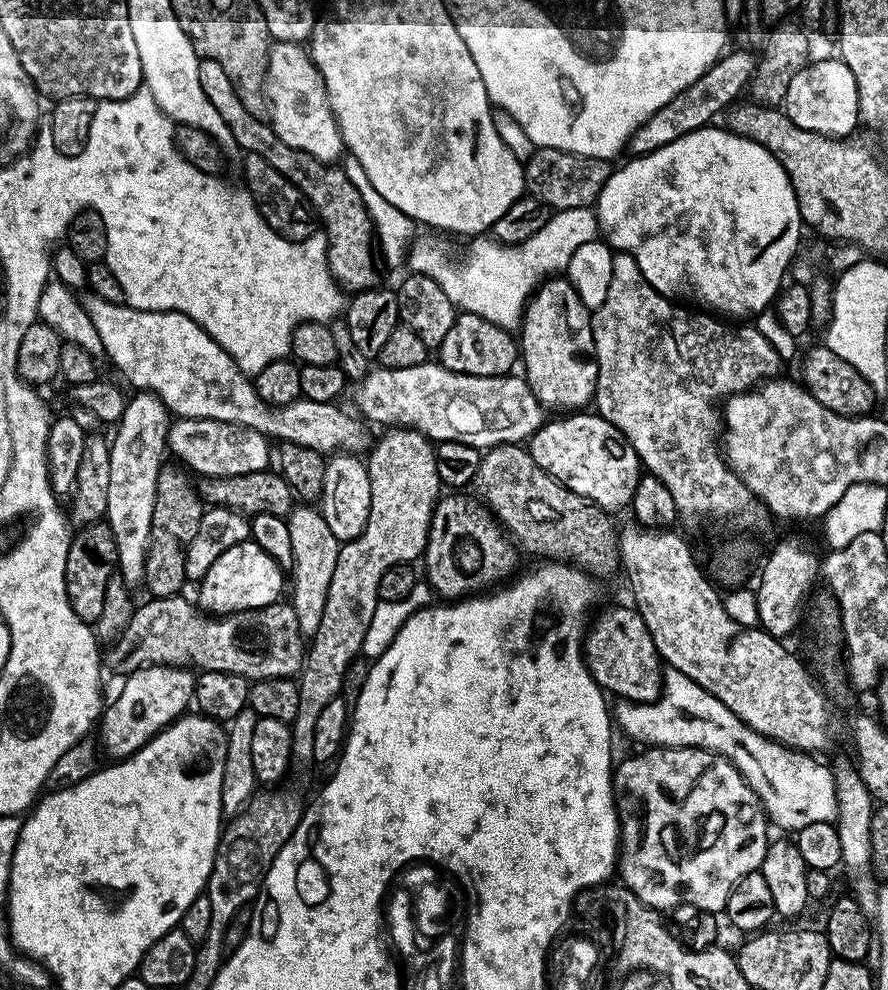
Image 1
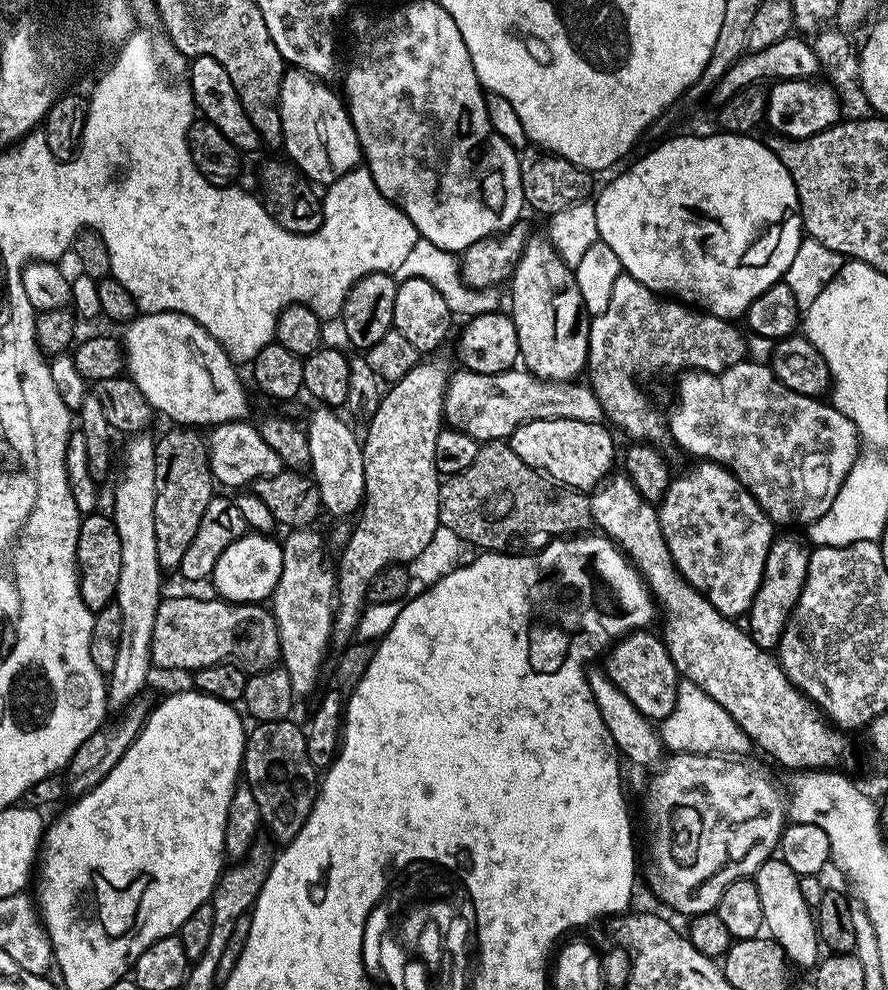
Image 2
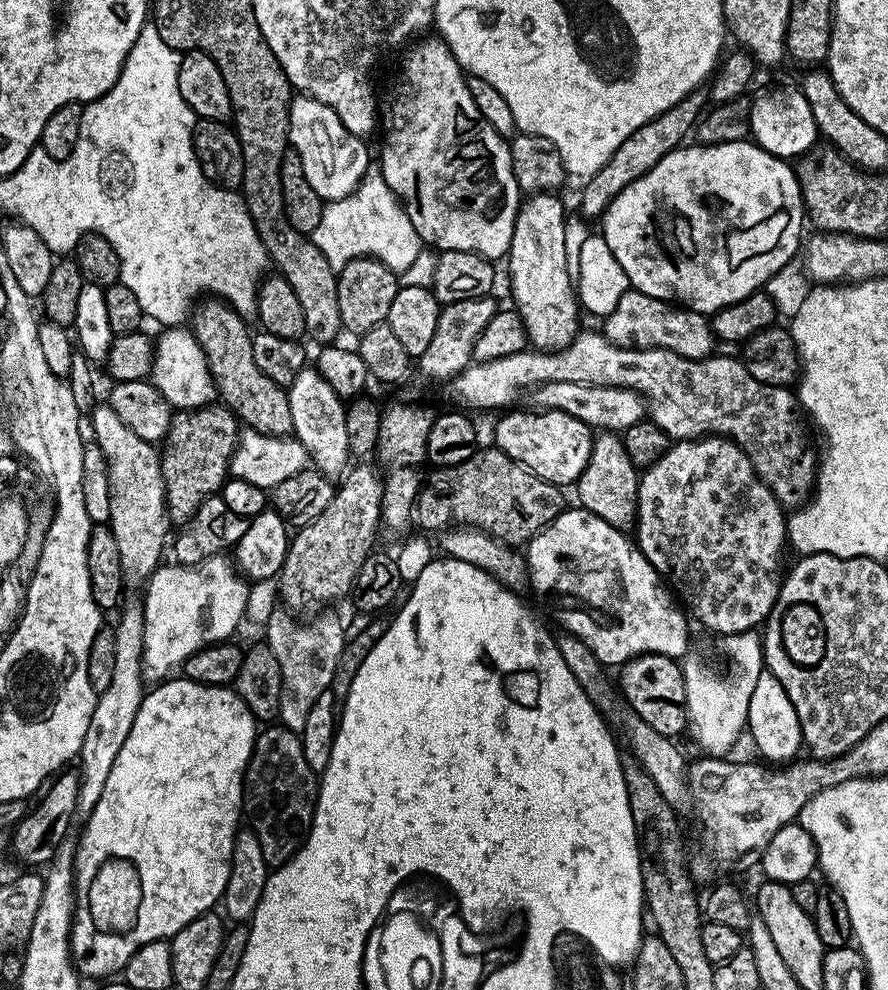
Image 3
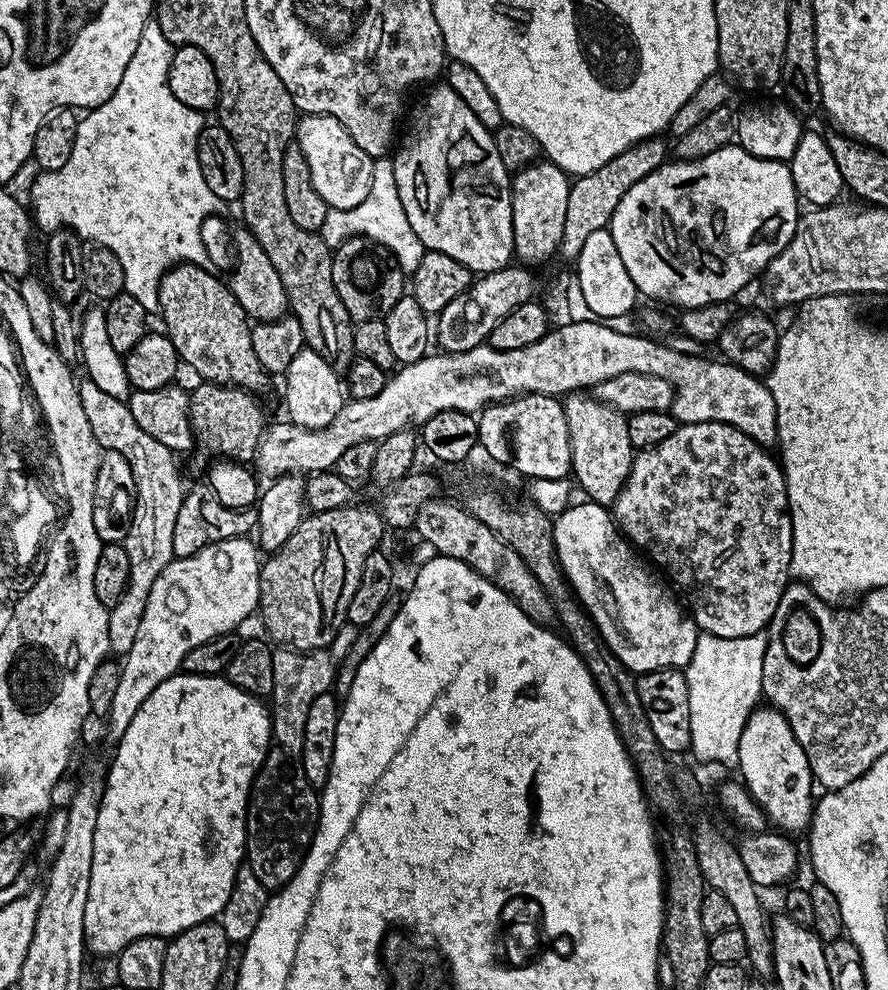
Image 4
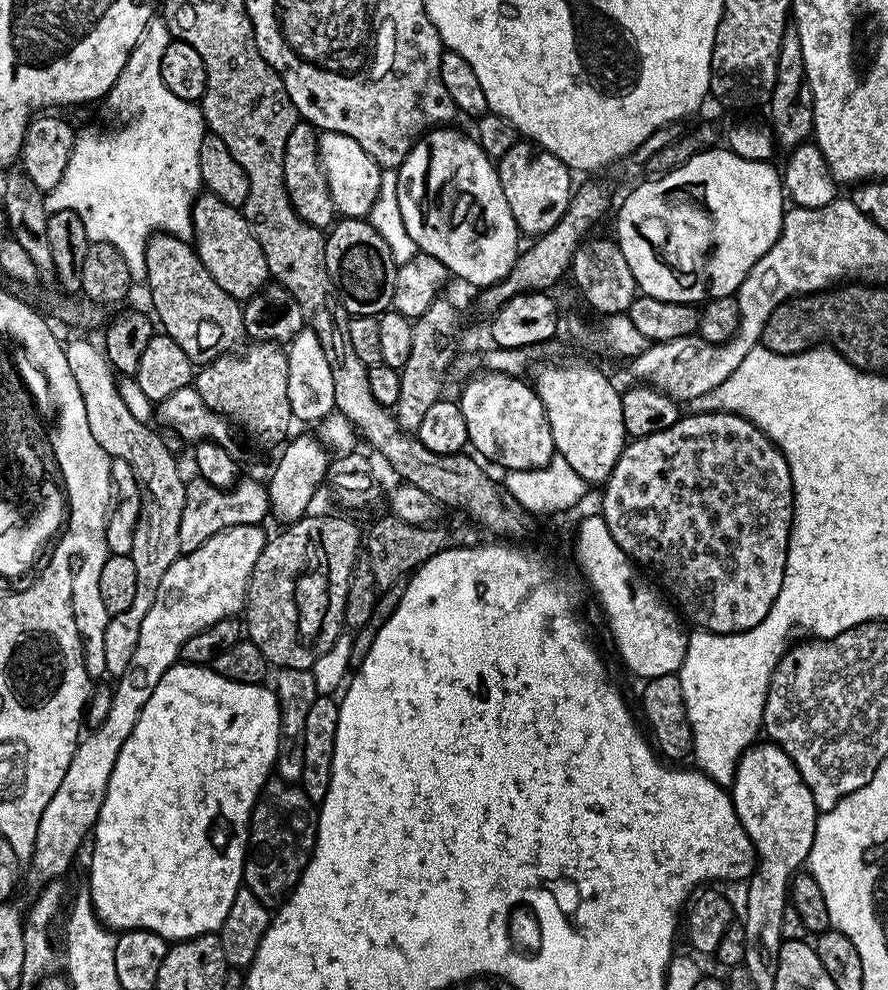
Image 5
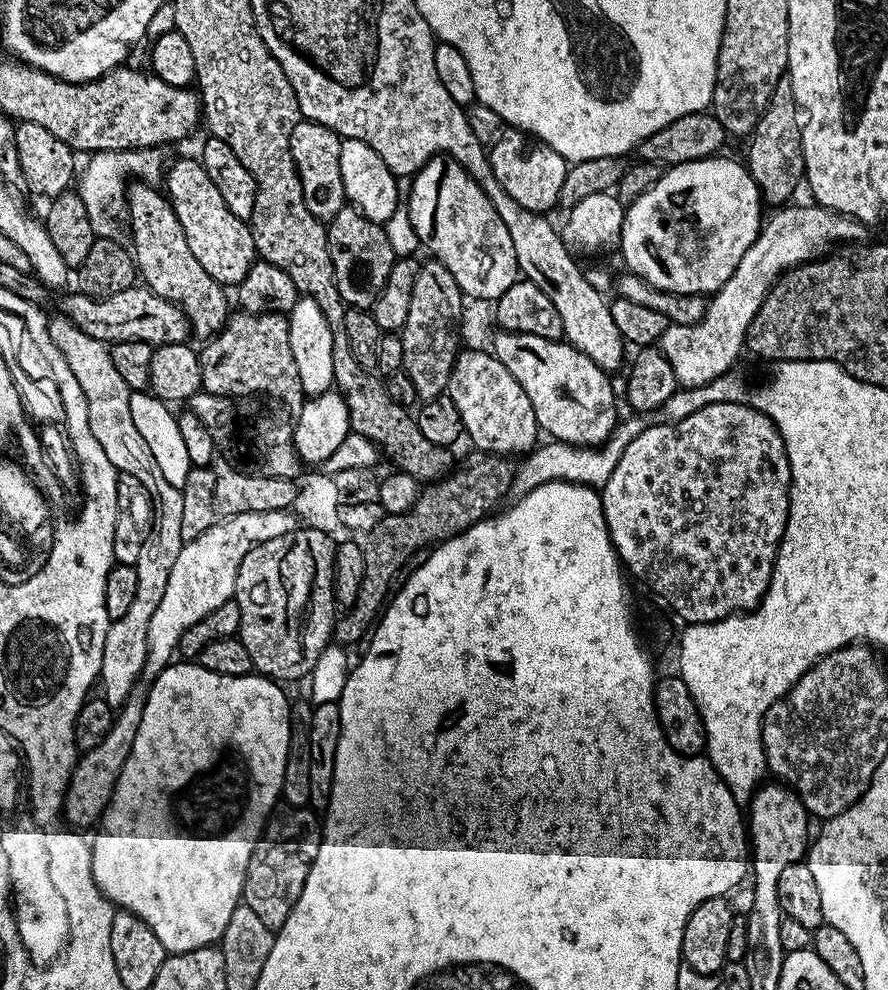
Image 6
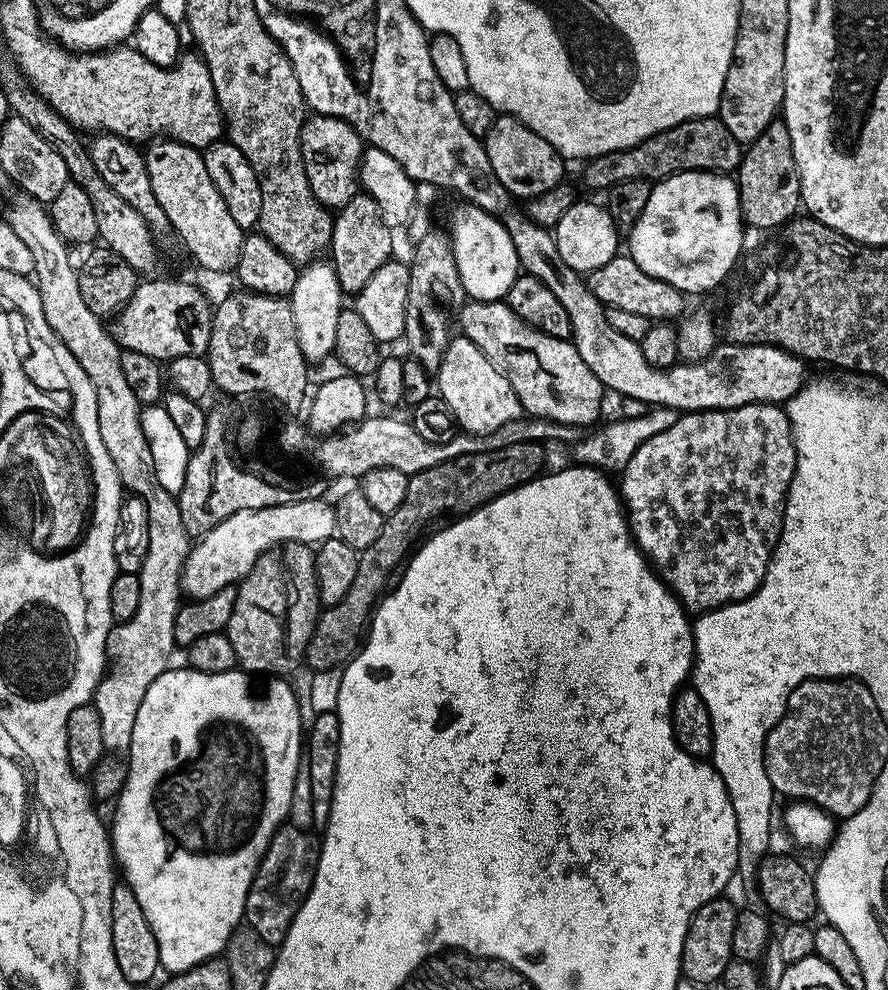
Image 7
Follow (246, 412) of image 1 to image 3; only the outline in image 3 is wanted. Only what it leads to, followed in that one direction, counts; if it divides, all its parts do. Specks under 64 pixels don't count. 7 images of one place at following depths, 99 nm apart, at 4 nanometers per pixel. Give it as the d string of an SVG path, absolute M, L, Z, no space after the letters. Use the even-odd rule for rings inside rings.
M168 326L161 332L164 333L160 337L157 335L154 340L156 353L152 363L151 384L176 410L204 408L207 404L213 403L218 396L216 384L212 380L206 354L195 336L184 326Z

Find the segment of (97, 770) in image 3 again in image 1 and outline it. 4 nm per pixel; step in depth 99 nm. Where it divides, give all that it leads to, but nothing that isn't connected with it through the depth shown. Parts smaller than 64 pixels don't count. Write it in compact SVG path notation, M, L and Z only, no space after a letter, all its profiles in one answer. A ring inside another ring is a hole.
M137 391L129 399L116 432L110 436L110 488L107 491L106 523L116 543L118 575L130 586L144 583L144 567L148 553L150 526L154 518L154 498L158 490L158 474L168 448L170 413L168 407L153 394Z

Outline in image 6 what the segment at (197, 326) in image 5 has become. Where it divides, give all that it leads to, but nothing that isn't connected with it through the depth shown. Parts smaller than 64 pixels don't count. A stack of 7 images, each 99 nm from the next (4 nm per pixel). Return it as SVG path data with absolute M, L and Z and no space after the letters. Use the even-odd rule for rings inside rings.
M131 181L125 189L126 218L130 220L131 251L134 253L138 276L154 294L174 301L188 316L193 337L207 342L219 334L228 322L230 309L224 297L225 289L206 270L198 258L190 254L182 224L174 214L167 195L147 181Z

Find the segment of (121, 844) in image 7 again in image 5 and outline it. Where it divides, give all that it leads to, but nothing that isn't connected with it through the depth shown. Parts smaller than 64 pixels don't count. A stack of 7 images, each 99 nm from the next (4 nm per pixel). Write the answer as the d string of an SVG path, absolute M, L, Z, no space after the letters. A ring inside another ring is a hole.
M177 662L170 670L166 670L166 674L162 674L158 686L154 686L154 694L150 694L150 702L142 706L142 714L138 714L138 722L134 722L130 738L122 742L118 762L114 762L114 770L106 788L108 799L102 802L102 810L98 814L94 835L90 840L90 844L93 844L92 869L88 872L87 891L92 901L92 911L102 924L107 924L113 930L145 928L169 942L219 933L222 922L226 922L226 914L230 914L230 902L234 902L234 894L238 894L242 887L252 811L265 784L273 775L281 739L280 703L276 701L276 693L271 687L230 682L230 678L222 678L222 674L203 664Z

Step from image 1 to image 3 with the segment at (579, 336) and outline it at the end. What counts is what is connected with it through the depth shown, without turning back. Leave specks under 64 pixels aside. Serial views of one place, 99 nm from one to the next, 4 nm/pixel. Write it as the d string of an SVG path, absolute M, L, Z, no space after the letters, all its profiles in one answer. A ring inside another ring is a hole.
M545 190L529 195L521 203L506 257L508 272L512 275L511 303L520 313L522 322L526 322L529 345L542 352L564 348L582 328L578 293L570 282L566 266L566 211L556 196L559 195Z

